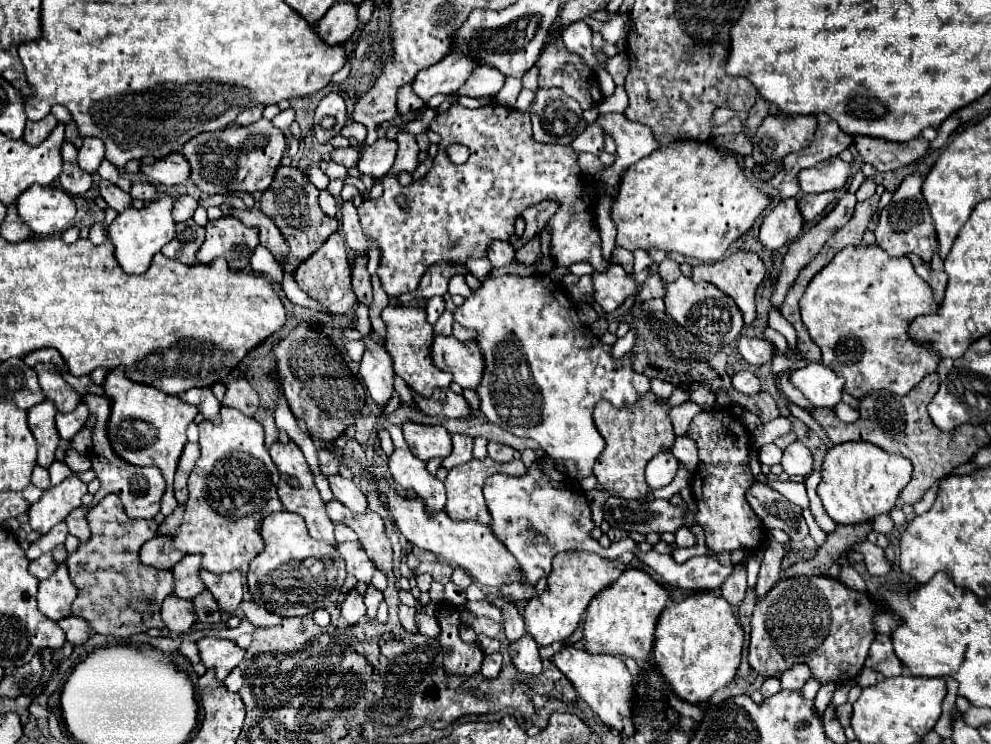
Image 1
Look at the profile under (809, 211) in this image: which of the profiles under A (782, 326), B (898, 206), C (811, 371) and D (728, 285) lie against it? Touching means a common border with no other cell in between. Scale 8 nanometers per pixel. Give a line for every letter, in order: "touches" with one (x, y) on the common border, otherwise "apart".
A: apart
B: apart
C: apart
D: apart

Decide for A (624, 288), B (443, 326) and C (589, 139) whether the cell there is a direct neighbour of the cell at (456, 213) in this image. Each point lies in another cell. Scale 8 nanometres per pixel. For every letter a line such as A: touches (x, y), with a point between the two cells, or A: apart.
A: touches (603, 271)
B: apart
C: touches (572, 149)

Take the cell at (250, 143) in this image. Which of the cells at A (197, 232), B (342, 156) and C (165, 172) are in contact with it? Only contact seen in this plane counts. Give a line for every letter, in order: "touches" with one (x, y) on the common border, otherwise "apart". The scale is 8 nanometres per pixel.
A: apart
B: apart
C: touches (188, 162)

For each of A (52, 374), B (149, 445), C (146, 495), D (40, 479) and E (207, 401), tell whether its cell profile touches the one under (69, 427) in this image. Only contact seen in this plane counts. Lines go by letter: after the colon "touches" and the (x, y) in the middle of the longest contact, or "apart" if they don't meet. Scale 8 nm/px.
A: touches (72, 409)
B: apart
C: touches (87, 407)
D: apart
E: apart

